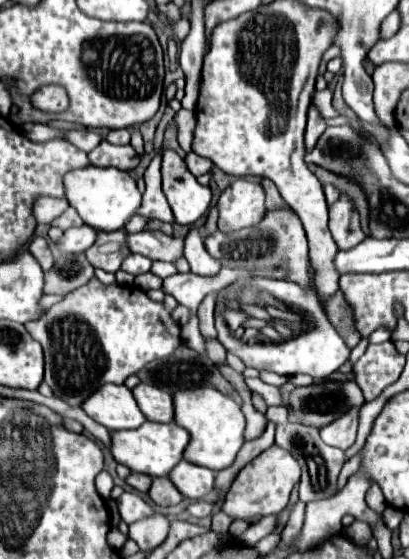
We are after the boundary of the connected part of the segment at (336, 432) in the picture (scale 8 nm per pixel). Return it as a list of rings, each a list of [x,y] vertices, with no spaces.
[[[351,407],[345,415],[335,419],[331,425],[321,429],[321,439],[331,445],[331,447],[341,447],[343,451],[349,449],[355,443],[357,435],[357,423],[359,423],[359,409],[361,407]]]

